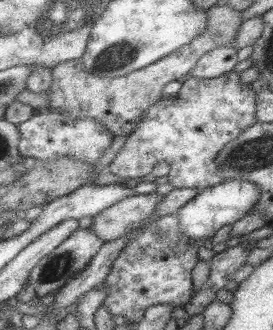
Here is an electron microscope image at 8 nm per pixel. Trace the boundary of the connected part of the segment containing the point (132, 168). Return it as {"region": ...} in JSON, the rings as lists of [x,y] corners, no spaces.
{"region":[[[233,70],[211,79],[187,76],[182,80],[176,94],[162,94],[143,112],[136,128],[127,136],[123,146],[105,170],[119,176],[122,180],[127,180],[146,176],[151,172],[154,164],[164,161],[169,166],[167,178],[174,189],[190,188],[201,191],[217,185],[224,178],[218,174],[214,164],[216,151],[220,151],[224,144],[238,136],[238,133],[256,123],[254,97],[256,92],[251,90],[249,84],[240,82],[238,72]]]}

